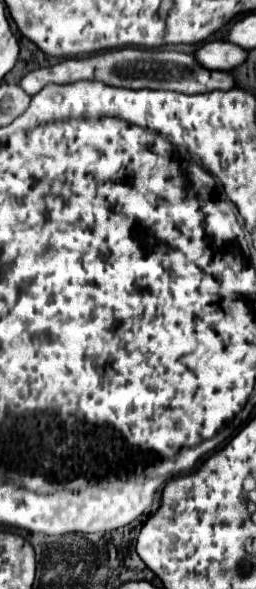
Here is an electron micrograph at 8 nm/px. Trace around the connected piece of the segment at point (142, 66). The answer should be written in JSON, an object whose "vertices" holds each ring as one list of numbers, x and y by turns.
{"vertices":[[122,48,106,54,94,54,88,58,70,58,62,60,60,64,38,68,30,74,26,74,20,82,20,86,30,94,38,94,46,84,70,84,78,80,100,80,110,86,120,88,150,88,150,90,172,90,182,94,204,94,212,90,232,90,236,86,236,80,230,72,220,70,208,70,198,60,194,60,192,54,182,54,174,50,144,50,144,48]]}

